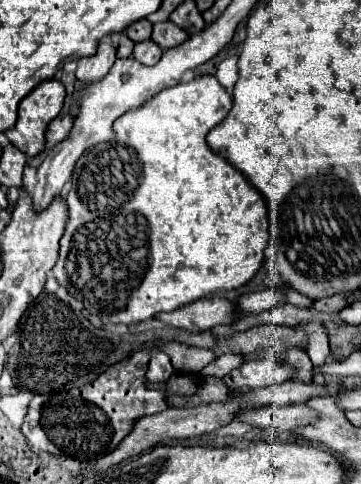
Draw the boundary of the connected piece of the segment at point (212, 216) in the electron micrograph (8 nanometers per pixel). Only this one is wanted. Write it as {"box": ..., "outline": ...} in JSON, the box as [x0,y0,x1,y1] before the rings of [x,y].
{"box":[53,76,269,326],"outline":[[[199,76],[199,78],[193,78],[191,82],[177,84],[177,86],[161,90],[155,98],[145,102],[145,106],[121,116],[115,122],[115,138],[93,146],[91,150],[87,150],[79,158],[79,162],[73,170],[73,188],[67,196],[67,212],[69,212],[67,214],[67,226],[65,226],[65,234],[61,238],[59,260],[53,266],[53,276],[57,278],[57,282],[61,286],[67,288],[69,294],[91,302],[99,310],[103,326],[109,326],[109,324],[135,326],[135,324],[141,324],[145,320],[151,320],[159,312],[173,312],[177,308],[185,306],[185,304],[191,304],[199,298],[205,298],[211,292],[239,288],[241,284],[249,282],[253,278],[253,274],[259,270],[259,266],[263,262],[263,256],[265,256],[265,248],[269,244],[267,202],[255,188],[251,188],[251,184],[247,182],[247,178],[241,172],[237,172],[221,156],[213,154],[209,150],[209,146],[205,144],[207,132],[213,126],[217,126],[229,114],[229,110],[231,110],[231,96],[217,82],[217,78],[215,76]]]}

